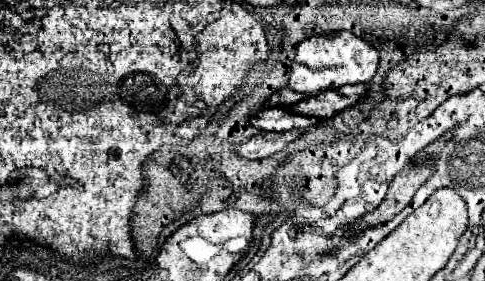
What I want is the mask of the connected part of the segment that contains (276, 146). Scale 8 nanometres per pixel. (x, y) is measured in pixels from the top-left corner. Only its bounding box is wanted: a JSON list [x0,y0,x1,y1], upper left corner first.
[237,131,303,159]

